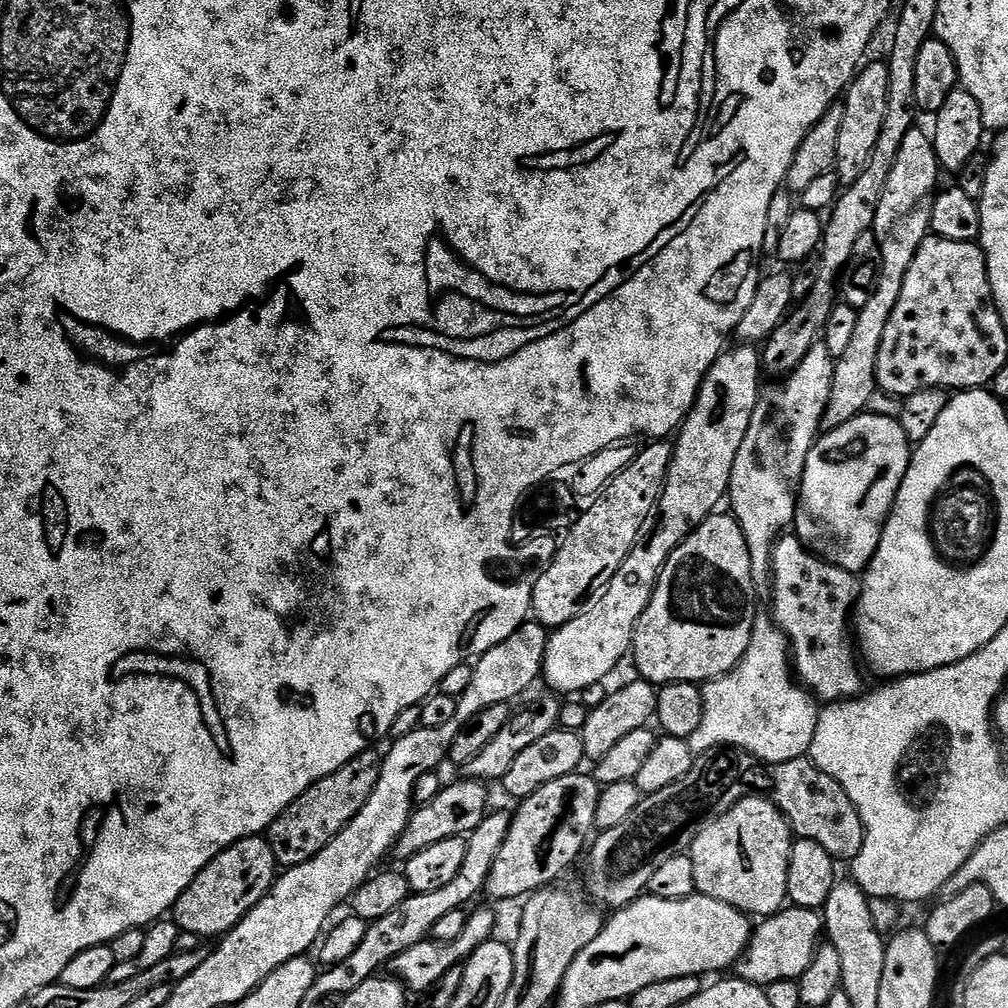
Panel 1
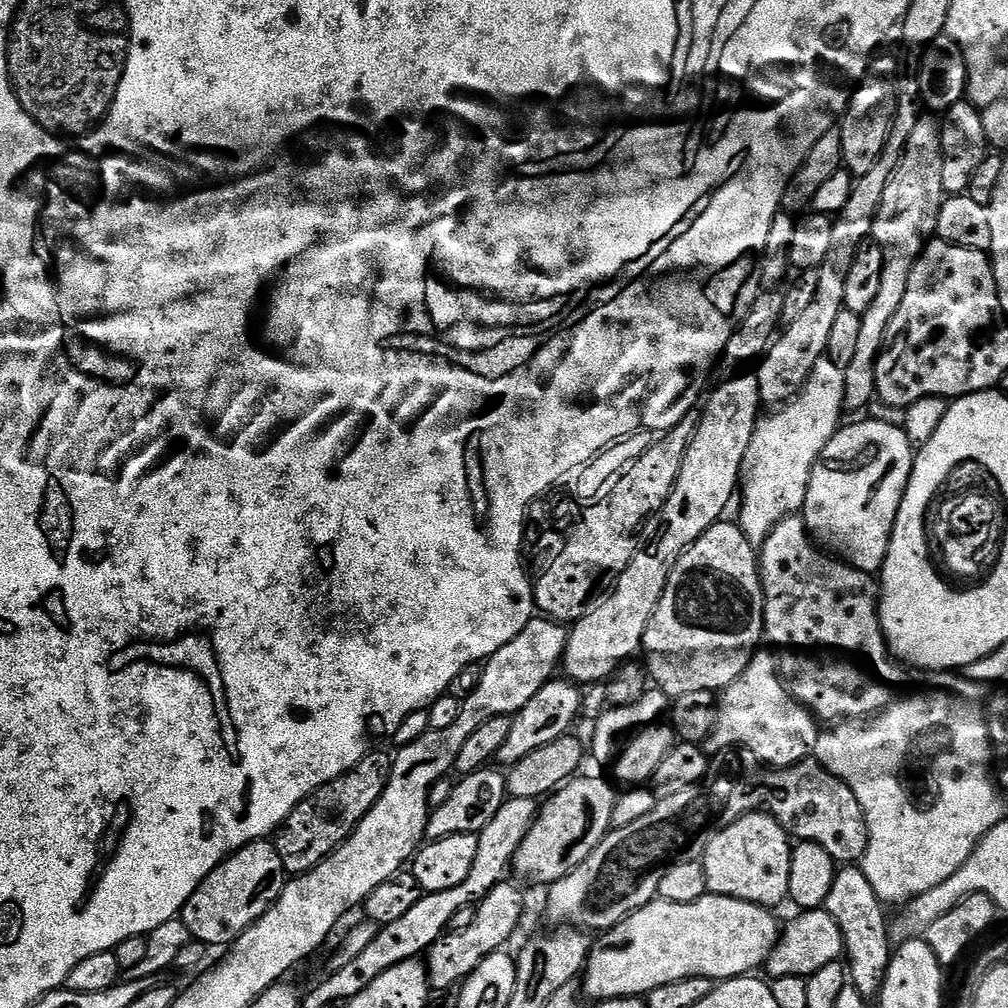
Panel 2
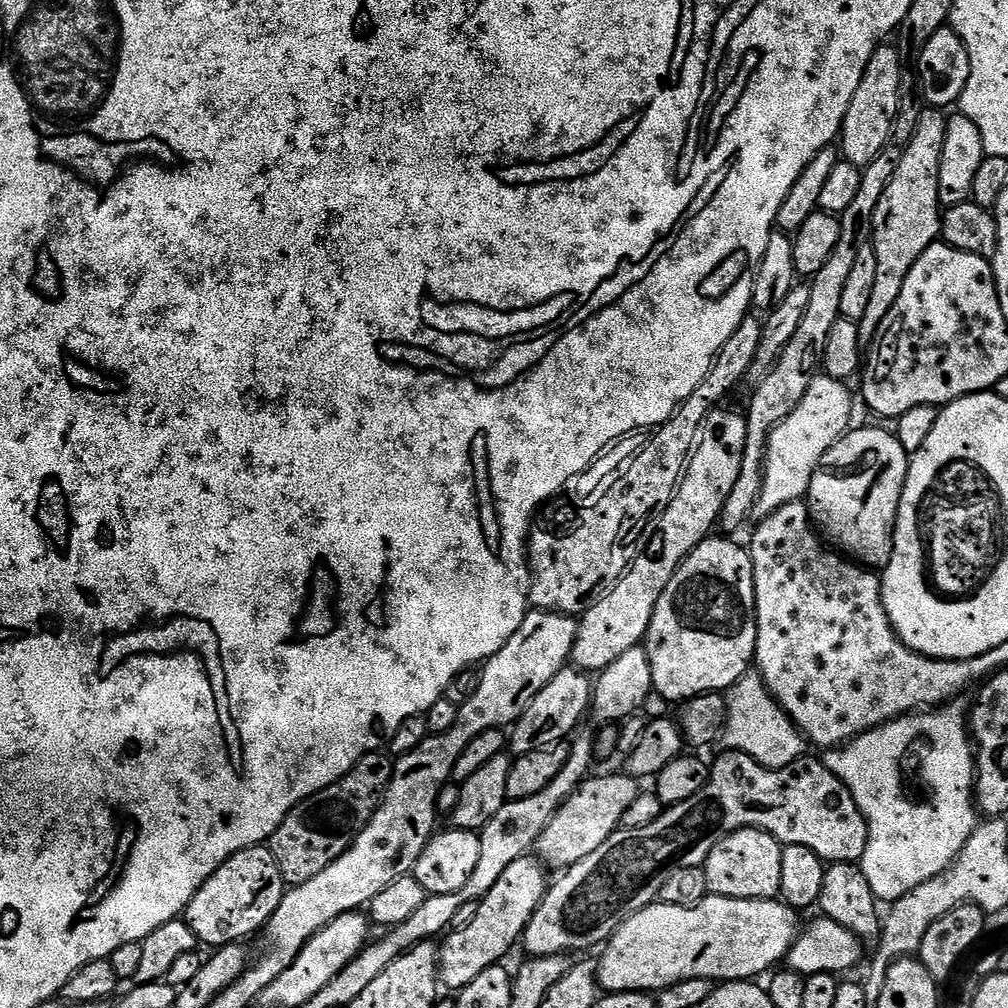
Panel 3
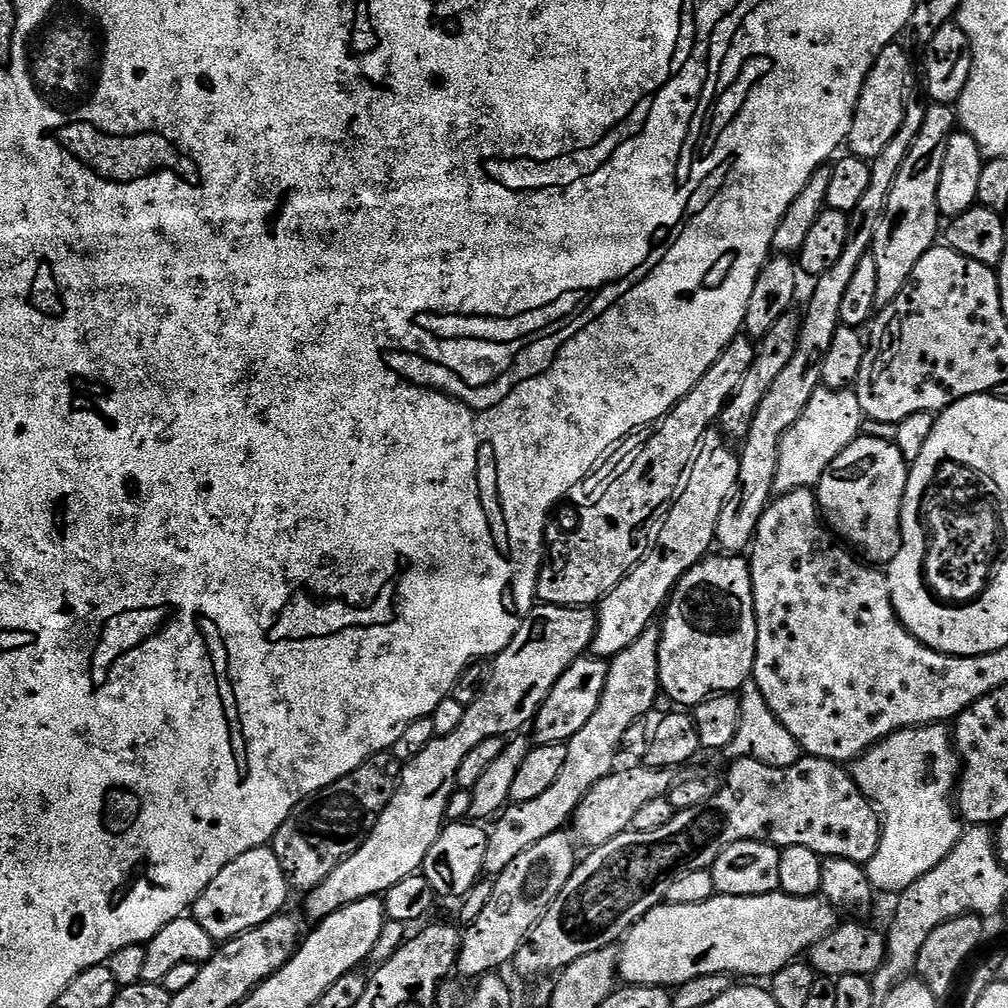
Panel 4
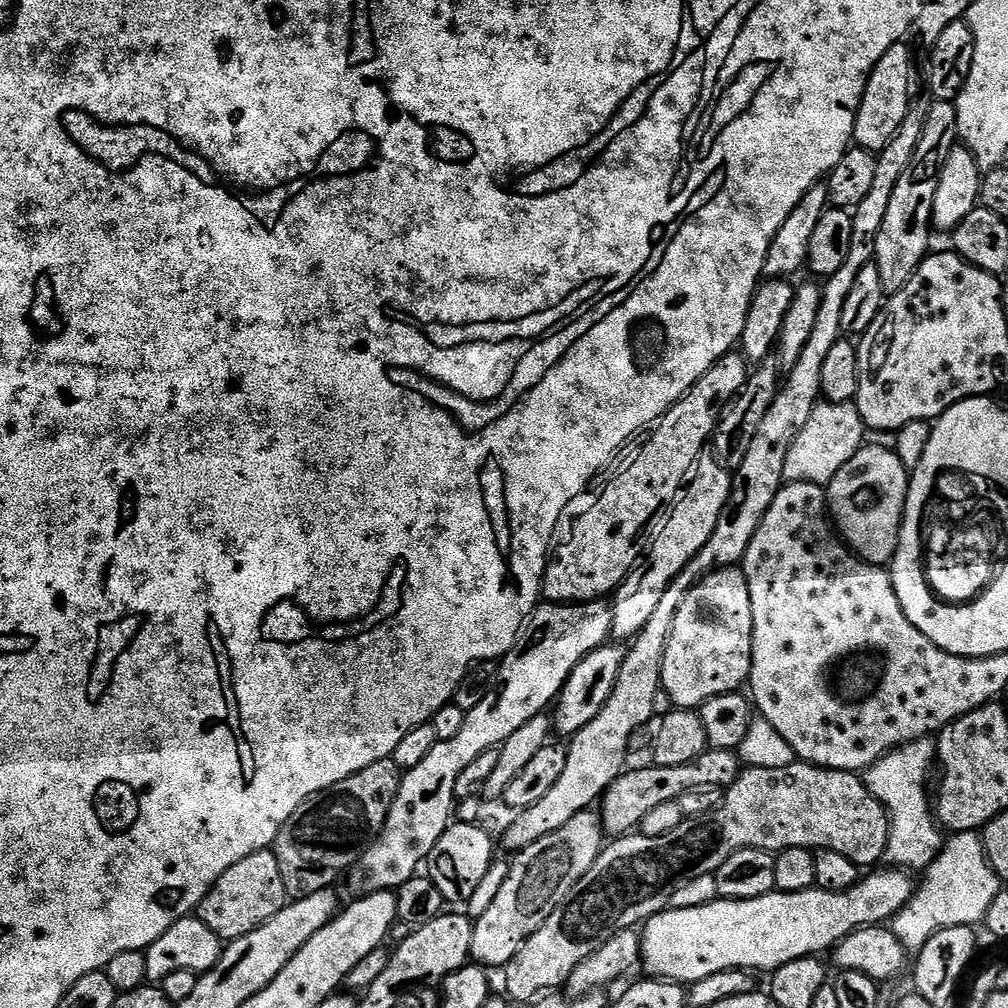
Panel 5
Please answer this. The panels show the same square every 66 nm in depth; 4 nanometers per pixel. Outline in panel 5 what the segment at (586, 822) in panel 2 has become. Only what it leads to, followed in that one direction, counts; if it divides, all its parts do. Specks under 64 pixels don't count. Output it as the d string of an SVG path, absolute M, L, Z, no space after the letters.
M709 747L707 752L703 752L698 758L694 758L694 762L689 764L682 766L656 764L651 767L636 768L633 772L632 769L625 771L624 775L616 779L604 793L602 820L607 831L613 837L619 838L639 829L642 818L646 818L646 814L650 814L650 810L655 810L662 802L679 800L682 794L686 794L690 790L702 786L714 786L727 790L739 778L742 771L742 761L735 751Z

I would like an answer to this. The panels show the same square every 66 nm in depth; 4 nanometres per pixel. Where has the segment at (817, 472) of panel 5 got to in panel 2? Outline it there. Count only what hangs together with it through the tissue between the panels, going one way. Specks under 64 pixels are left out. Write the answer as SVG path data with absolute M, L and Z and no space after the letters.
M825 358L810 370L806 386L802 386L793 400L769 411L772 412L769 416L768 413L761 415L756 421L754 438L750 438L750 446L746 446L738 485L738 523L753 548L758 550L764 545L778 522L803 509L812 472L841 427L840 415L846 412L845 392L844 369Z

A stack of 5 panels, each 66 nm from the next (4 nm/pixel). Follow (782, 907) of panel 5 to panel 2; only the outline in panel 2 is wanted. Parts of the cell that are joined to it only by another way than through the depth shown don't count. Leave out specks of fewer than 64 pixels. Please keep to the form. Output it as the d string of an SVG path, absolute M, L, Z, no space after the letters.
M711 894L704 896L698 902L693 904L675 904L674 902L666 902L662 899L655 899L651 904L647 904L645 908L640 908L636 912L632 912L622 921L621 924L615 924L609 928L607 932L599 937L600 945L593 947L588 953L588 962L584 966L582 973L582 981L584 980L584 988L582 984L582 992L589 996L593 1002L602 1000L620 1000L623 996L635 996L637 998L647 997L650 990L658 990L658 986L666 986L666 982L678 982L686 978L694 978L701 976L713 982L721 980L732 980L735 976L746 976L757 971L756 967L763 965L767 961L768 955L772 953L772 948L776 945L777 940L782 935L781 925L776 925L776 920L772 917L773 913L767 908L762 908L758 904L751 904L745 900L735 900L729 896L713 896Z

